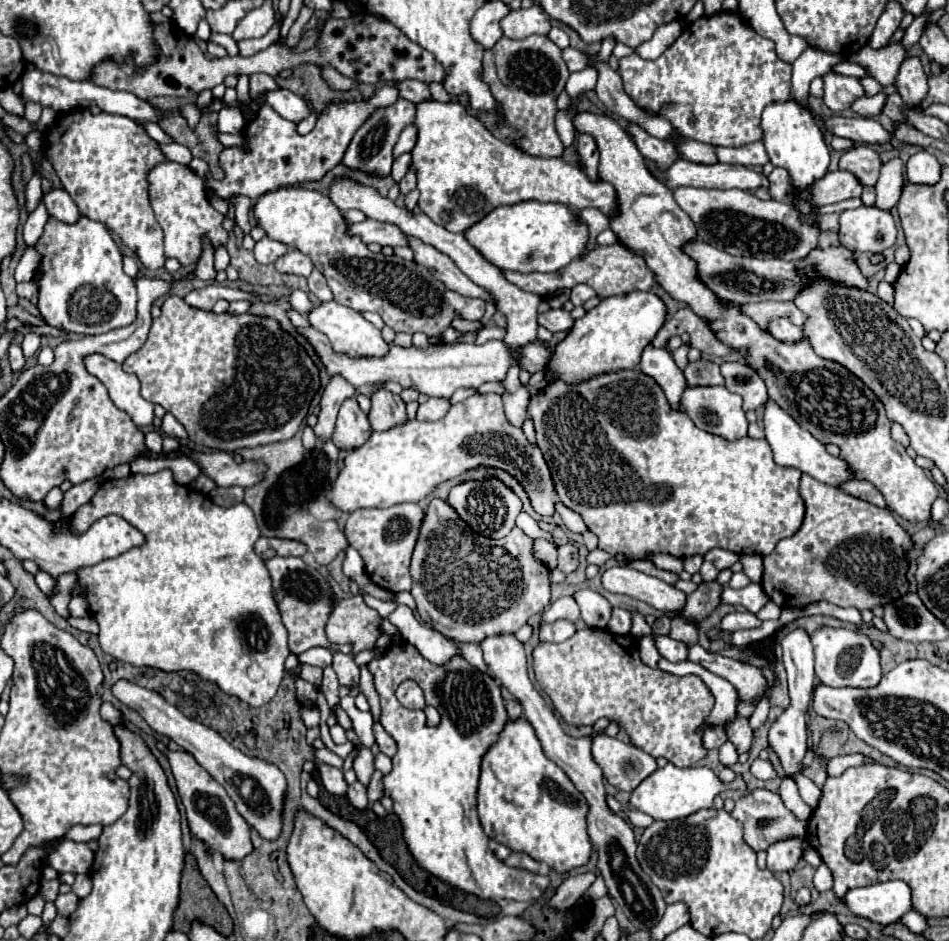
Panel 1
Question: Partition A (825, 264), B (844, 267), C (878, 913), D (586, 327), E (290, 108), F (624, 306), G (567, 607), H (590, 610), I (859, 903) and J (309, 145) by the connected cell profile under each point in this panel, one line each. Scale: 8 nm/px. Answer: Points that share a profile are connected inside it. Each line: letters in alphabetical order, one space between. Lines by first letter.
A B
C I
D F
E
G
H
J

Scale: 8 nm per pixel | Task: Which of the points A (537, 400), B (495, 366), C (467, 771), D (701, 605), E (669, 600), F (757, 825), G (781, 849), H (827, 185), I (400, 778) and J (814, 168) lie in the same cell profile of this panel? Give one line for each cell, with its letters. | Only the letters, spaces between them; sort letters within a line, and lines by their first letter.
A
B
C I
D
E
F
G
H
J

